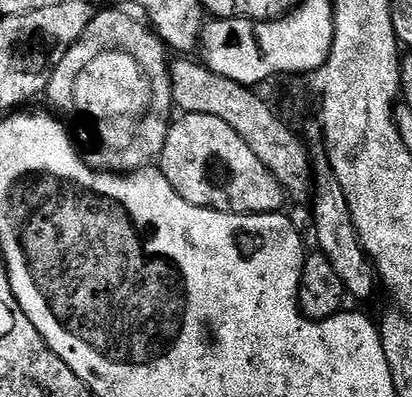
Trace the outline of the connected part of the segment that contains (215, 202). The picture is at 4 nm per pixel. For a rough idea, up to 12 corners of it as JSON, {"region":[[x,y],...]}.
{"region":[[225,121],[169,124],[167,188],[213,214],[271,213],[284,190]]}

